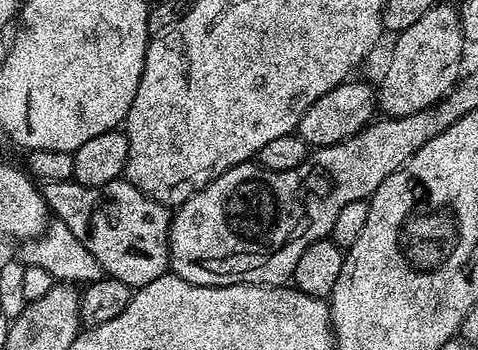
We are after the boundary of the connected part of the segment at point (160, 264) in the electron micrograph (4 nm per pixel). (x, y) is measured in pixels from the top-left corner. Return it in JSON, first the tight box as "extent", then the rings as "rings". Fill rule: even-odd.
{"extent":[41,180,171,288],"rings":[[[119,180],[99,186],[82,186],[76,181],[41,183],[42,198],[53,217],[66,225],[68,232],[96,256],[109,277],[128,284],[131,288],[152,284],[161,274],[170,270],[170,220],[171,211],[162,203],[146,197],[131,182]]]}

